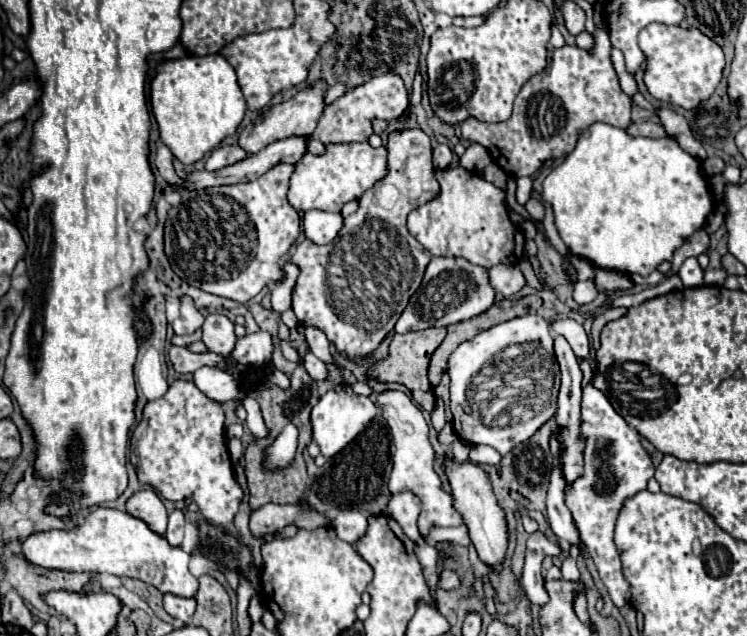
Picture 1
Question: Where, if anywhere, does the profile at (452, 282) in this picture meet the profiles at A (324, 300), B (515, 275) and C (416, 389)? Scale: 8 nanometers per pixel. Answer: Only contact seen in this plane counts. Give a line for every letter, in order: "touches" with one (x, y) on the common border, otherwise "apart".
A: touches (423, 277)
B: touches (488, 280)
C: touches (421, 329)

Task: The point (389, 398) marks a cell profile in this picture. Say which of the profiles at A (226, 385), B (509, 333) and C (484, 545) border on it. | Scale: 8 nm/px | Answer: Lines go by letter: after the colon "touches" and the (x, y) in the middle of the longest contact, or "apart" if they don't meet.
A: apart
B: apart
C: touches (456, 507)

